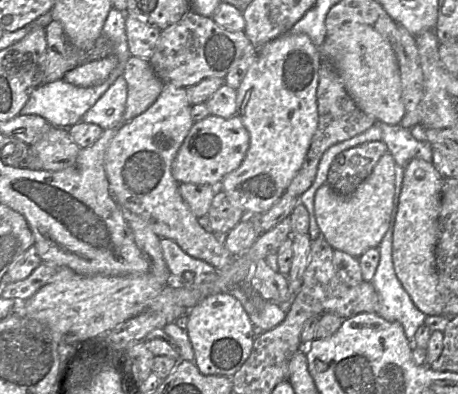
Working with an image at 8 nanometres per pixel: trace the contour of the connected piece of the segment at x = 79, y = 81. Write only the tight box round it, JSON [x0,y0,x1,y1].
[63,55,117,87]

